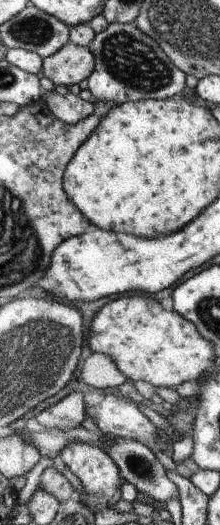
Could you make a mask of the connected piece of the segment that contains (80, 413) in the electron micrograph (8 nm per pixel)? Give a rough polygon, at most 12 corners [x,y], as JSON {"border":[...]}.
{"border":[[72,392],[35,418],[50,430],[71,430],[87,418],[82,392]]}

